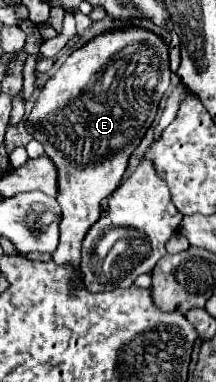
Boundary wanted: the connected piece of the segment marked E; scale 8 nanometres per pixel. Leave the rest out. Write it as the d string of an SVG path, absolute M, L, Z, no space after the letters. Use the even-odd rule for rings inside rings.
M138 28L106 32L66 58L42 86L24 122L26 130L42 142L46 156L58 168L60 192L56 200L62 208L62 222L60 244L52 260L74 268L72 286L76 290L84 286L80 270L82 240L100 218L100 202L120 186L130 154L154 122L160 98L170 86L170 74L168 46L160 36ZM106 70L114 70L116 78L110 78L110 86L104 86L104 92L96 92L104 82ZM86 88L94 92L84 92Z

